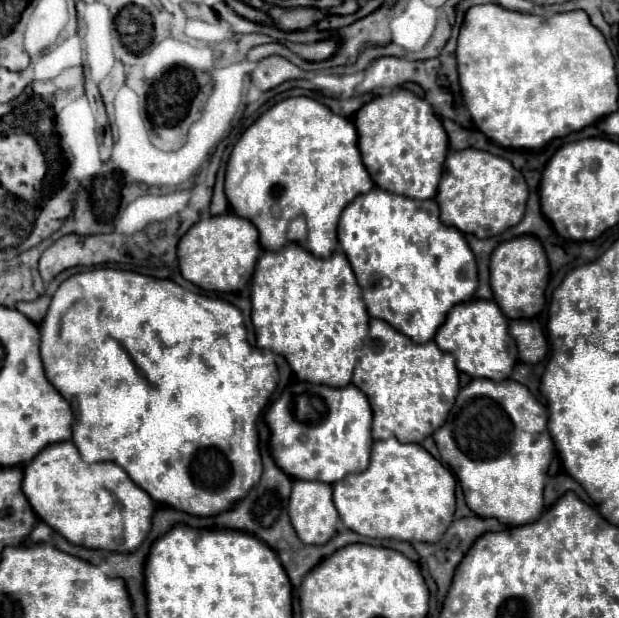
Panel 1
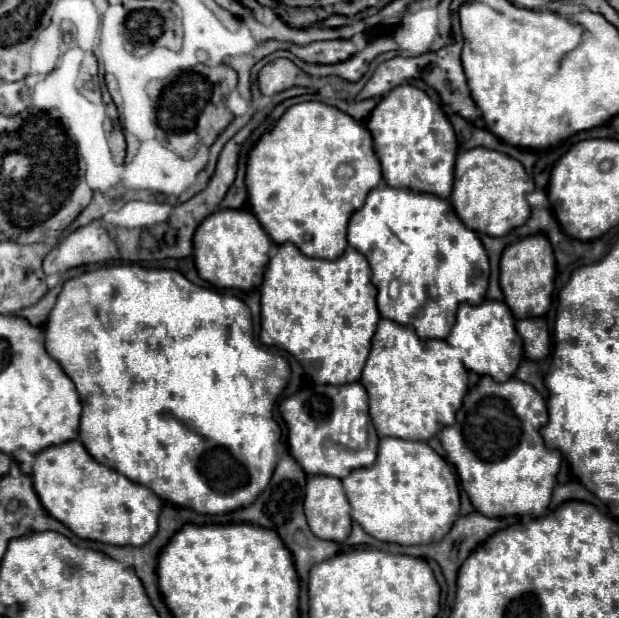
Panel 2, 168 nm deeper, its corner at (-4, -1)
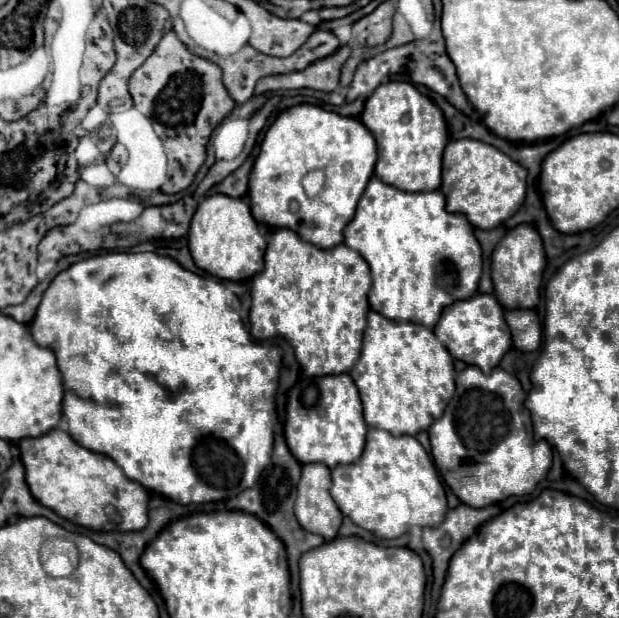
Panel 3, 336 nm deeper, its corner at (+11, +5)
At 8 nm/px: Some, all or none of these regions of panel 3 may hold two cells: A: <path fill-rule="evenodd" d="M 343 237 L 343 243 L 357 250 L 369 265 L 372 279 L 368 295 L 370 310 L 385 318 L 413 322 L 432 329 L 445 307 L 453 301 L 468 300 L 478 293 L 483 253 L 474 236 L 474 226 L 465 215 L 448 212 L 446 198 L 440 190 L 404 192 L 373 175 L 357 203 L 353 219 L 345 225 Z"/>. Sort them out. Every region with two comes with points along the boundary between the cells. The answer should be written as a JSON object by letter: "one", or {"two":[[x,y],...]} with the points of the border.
{"A":"one"}

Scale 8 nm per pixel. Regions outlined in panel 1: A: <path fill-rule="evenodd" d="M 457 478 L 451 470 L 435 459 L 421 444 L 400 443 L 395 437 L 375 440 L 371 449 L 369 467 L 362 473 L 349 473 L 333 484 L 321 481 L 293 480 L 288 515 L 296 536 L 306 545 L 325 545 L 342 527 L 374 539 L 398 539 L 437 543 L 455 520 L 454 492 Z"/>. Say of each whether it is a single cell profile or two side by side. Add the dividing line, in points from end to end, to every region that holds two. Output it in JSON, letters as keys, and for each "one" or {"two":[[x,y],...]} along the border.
{"A":{"two":[[333,484],[332,501],[340,525]]}}

